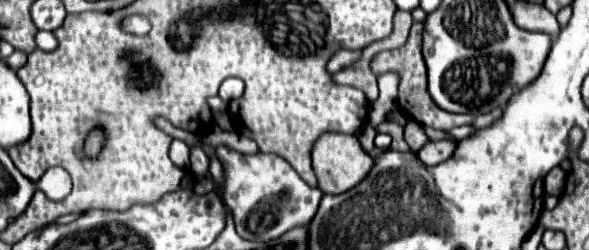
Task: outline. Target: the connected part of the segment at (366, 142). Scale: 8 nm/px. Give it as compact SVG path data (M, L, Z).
M365 124L363 126L363 130L357 134L357 138L359 138L359 142L361 142L361 146L367 150L367 152L371 152L373 148L375 148L375 144L373 144L373 138L375 138L375 130L369 126L369 124Z

